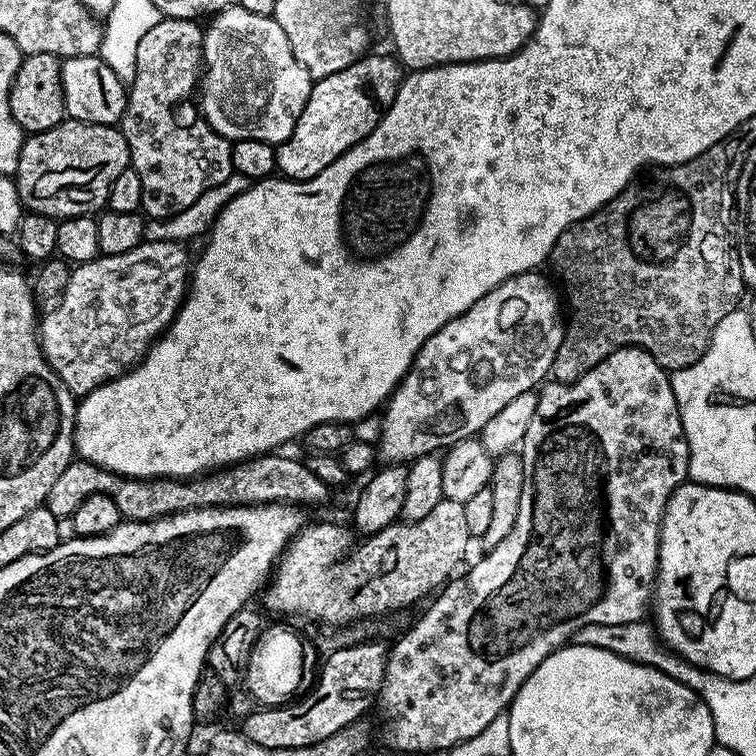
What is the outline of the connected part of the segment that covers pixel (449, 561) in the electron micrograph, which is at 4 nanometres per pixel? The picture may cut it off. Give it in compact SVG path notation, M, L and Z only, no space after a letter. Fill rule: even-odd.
M447 499L440 500L433 510L420 520L400 520L382 530L365 535L361 539L364 541L349 556L348 547L351 546L352 540L342 525L316 524L310 528L301 531L292 541L286 554L280 557L278 571L267 585L263 596L265 595L265 602L274 611L284 616L303 615L312 620L325 620L329 626L368 622L371 616L384 616L387 612L406 608L428 594L430 596L443 587L455 573L454 568L461 562L468 544L472 542L467 529L464 504Z

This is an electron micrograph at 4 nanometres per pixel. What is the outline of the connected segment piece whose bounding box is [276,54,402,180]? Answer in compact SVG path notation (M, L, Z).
M365 54L346 66L346 70L313 83L310 98L290 138L276 148L277 169L287 179L314 178L314 174L326 170L346 149L353 148L376 129L384 109L389 108L398 94L402 65L395 55L372 55Z

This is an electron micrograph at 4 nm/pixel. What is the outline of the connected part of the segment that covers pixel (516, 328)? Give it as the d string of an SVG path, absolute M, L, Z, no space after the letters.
M536 270L523 272L494 286L490 294L478 298L478 302L458 318L446 322L442 330L420 347L408 373L400 379L382 408L384 421L380 424L378 456L385 465L404 464L419 456L439 453L462 434L475 437L508 402L524 391L533 391L551 373L554 354L558 354L558 346L562 346L565 321L557 289L555 292L551 282L540 274Z

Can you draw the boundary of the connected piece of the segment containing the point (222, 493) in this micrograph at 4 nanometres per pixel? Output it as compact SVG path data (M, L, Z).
M284 454L255 456L229 468L187 480L135 480L133 476L119 476L88 460L76 458L66 466L66 470L62 470L62 474L58 474L54 486L50 486L46 506L56 517L71 516L82 502L86 502L86 498L106 494L114 498L114 506L118 506L125 521L157 520L195 508L233 508L239 504L320 504L330 495L328 484L311 472L303 459L280 455Z

